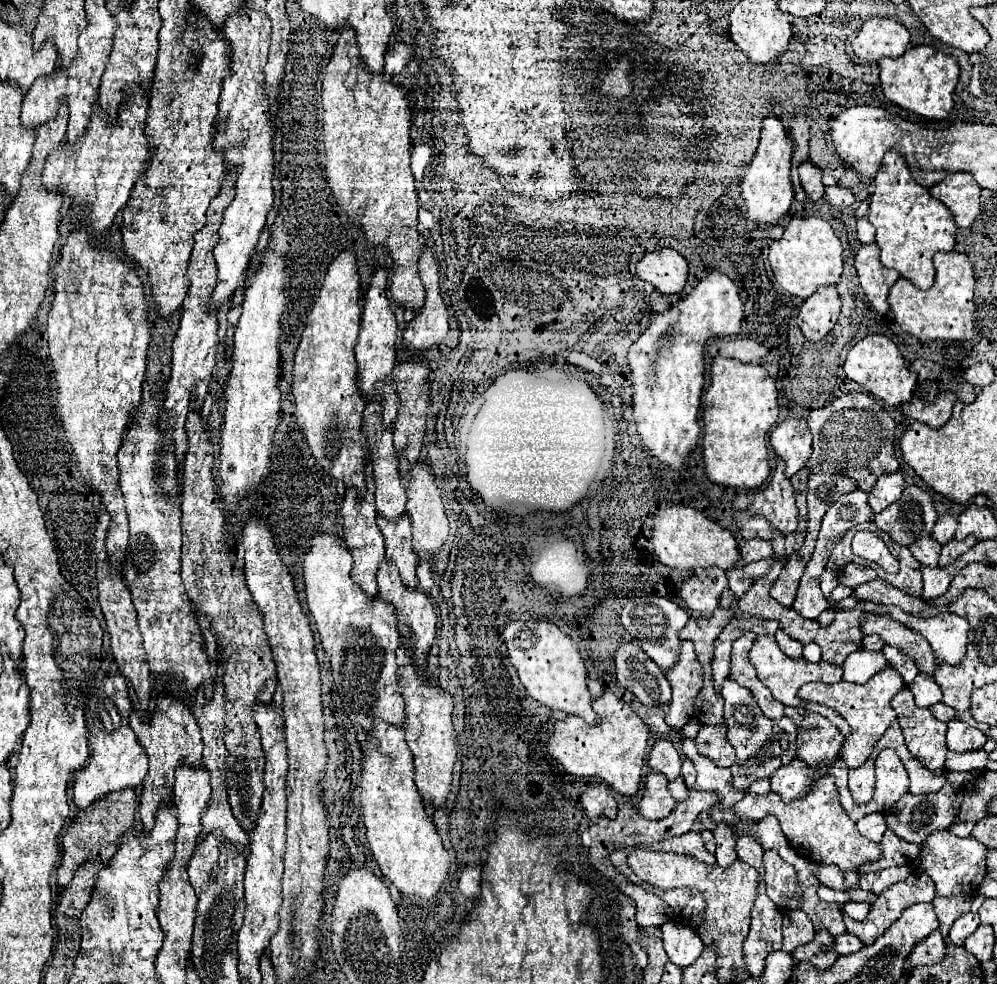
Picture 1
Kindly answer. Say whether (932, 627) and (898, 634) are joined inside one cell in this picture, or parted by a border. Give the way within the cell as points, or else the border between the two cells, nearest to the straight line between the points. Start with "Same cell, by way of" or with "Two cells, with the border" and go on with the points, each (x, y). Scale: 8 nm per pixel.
Two cells, with the border (893, 618), (912, 628), (915, 632), (922, 634), (931, 645), (936, 659)

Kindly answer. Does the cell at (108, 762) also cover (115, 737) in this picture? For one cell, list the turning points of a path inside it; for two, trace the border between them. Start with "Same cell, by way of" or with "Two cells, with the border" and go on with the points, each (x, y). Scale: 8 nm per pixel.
Same cell, by way of (110, 759), (117, 745)

